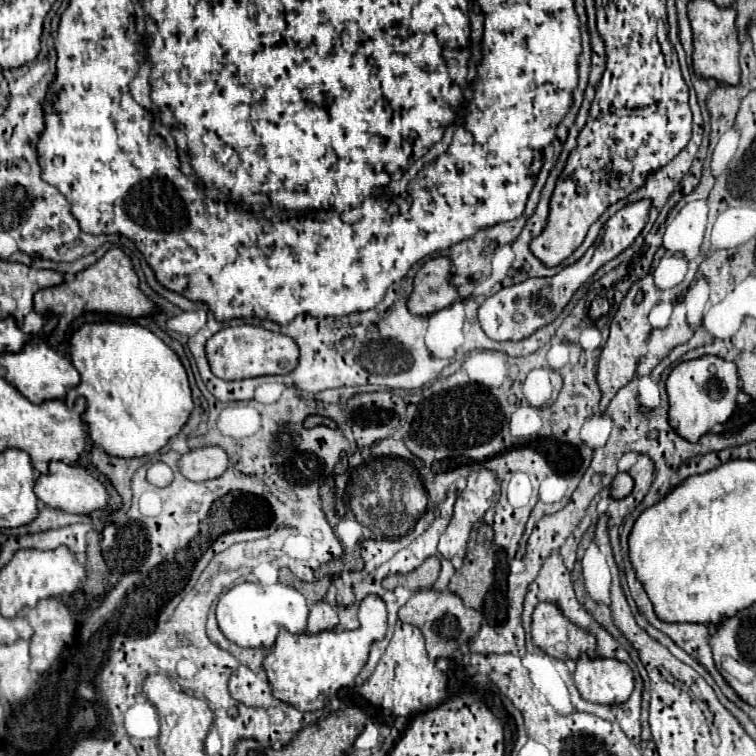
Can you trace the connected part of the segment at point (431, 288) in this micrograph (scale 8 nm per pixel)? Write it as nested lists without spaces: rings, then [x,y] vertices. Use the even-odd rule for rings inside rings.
[[[437,256],[427,260],[415,276],[415,286],[409,296],[409,312],[419,316],[429,316],[445,306],[453,304],[459,294],[451,286],[451,260]]]

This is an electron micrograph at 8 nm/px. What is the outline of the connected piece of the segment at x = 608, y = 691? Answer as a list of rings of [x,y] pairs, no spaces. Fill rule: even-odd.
[[[581,656],[577,660],[577,670],[575,670],[575,684],[579,694],[595,704],[623,704],[629,700],[633,692],[633,672],[625,662],[619,660],[609,660],[609,658],[587,658]]]

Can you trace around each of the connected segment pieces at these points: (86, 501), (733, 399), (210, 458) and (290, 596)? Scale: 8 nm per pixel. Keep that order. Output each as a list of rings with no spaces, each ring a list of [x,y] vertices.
[[[63,462],[49,464],[49,474],[39,476],[37,486],[35,486],[35,494],[43,504],[57,508],[57,510],[63,510],[63,512],[69,512],[69,514],[91,514],[95,510],[103,510],[109,502],[109,494],[97,478],[93,478],[85,468],[69,466]]]
[[[703,356],[697,360],[681,362],[673,368],[667,378],[669,394],[669,420],[673,430],[689,442],[697,442],[701,436],[709,434],[715,424],[727,422],[737,406],[739,376],[737,366],[717,356]]]
[[[205,446],[195,448],[181,456],[179,470],[185,478],[193,482],[203,482],[221,476],[229,466],[229,458],[223,448],[219,446]]]
[[[243,582],[225,592],[217,604],[217,622],[221,632],[231,642],[245,648],[271,648],[281,628],[285,628],[291,634],[305,632],[307,616],[309,608],[305,604],[303,594],[297,592],[293,586],[285,586],[281,582],[271,586]]]

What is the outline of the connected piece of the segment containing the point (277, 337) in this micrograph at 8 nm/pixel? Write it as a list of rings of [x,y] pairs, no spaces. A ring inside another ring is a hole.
[[[261,326],[223,328],[207,342],[207,358],[215,376],[223,380],[243,380],[265,374],[289,374],[299,362],[299,346],[285,334],[269,332]]]

